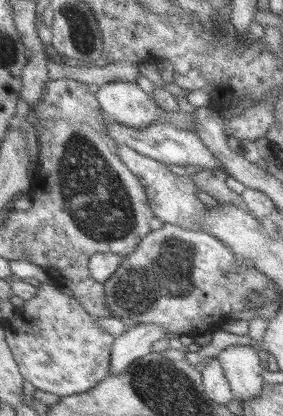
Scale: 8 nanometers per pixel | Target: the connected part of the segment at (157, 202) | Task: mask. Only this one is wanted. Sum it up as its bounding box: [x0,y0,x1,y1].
[115,145,207,231]

